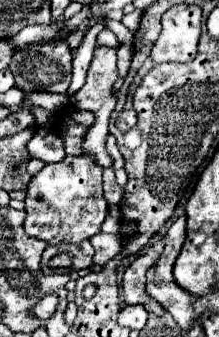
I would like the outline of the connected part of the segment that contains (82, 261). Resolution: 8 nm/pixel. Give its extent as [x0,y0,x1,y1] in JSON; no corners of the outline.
[41,239,93,273]

